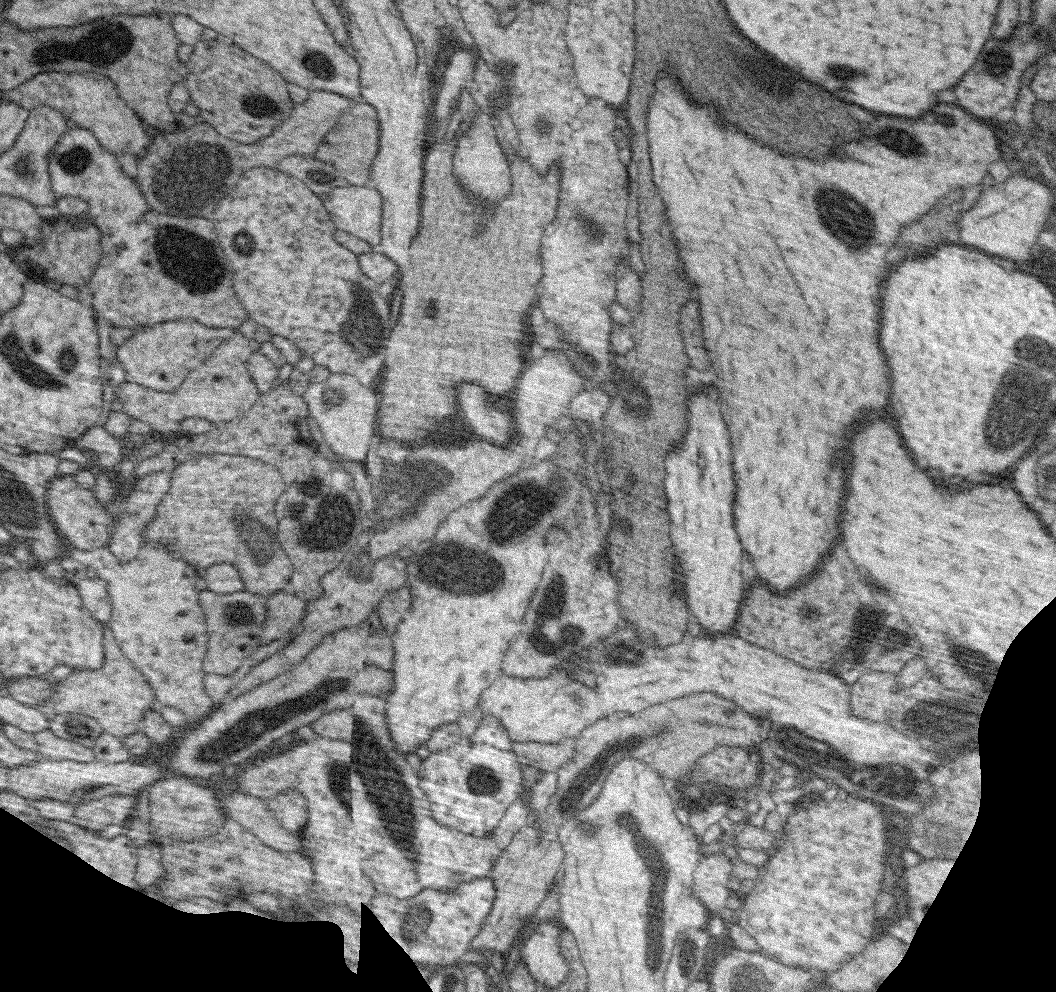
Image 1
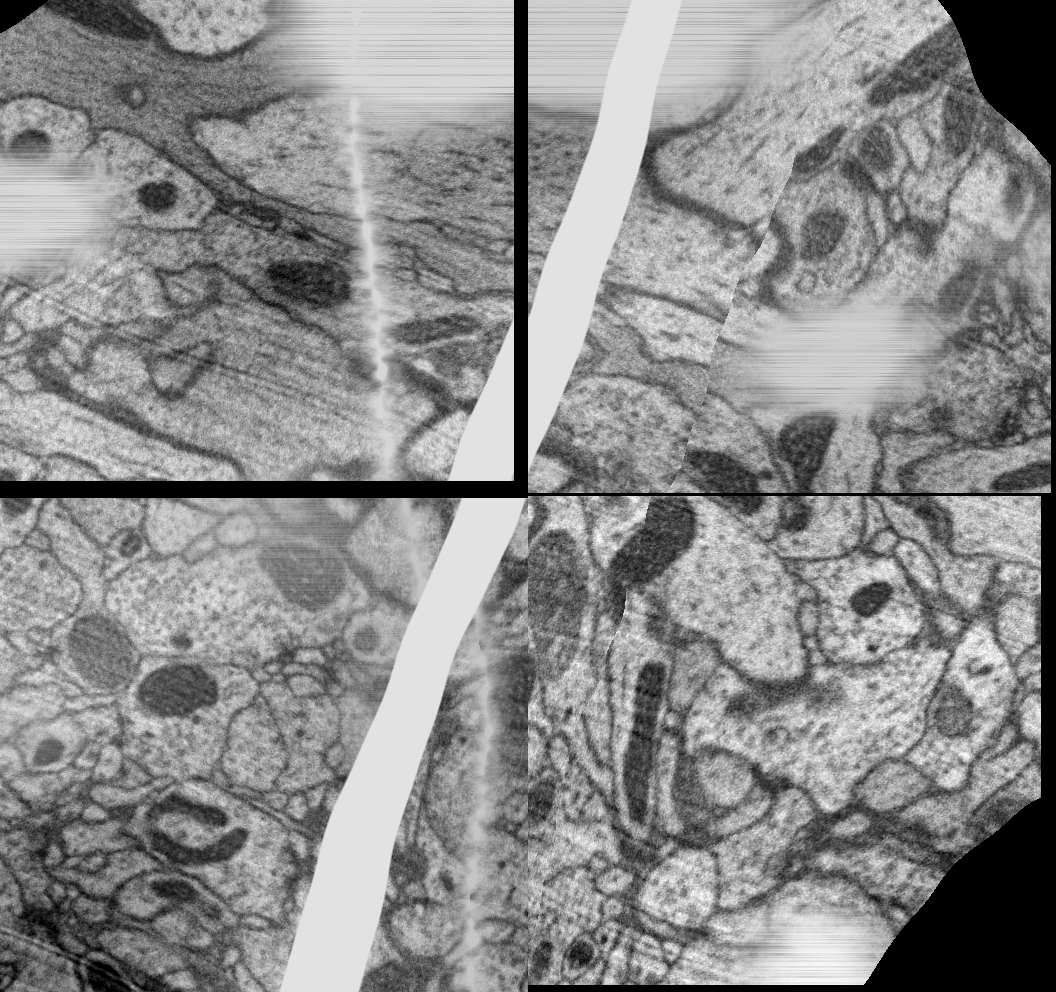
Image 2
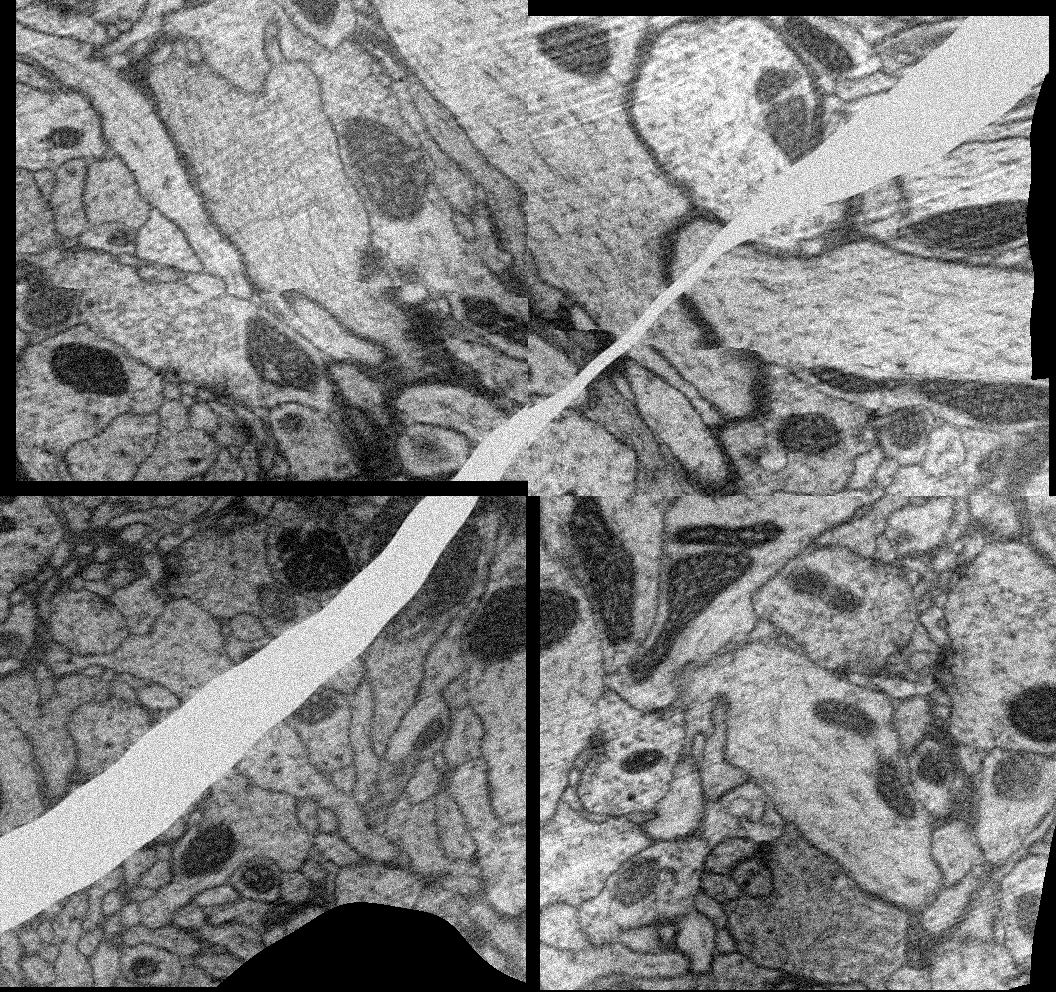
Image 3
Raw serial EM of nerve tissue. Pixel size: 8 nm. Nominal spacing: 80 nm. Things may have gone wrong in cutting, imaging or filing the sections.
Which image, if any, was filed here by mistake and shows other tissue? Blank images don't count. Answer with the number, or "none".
none

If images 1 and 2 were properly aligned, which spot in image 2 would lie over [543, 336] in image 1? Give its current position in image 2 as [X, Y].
[402, 347]

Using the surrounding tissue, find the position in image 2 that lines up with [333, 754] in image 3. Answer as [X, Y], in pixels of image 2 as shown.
[577, 795]

